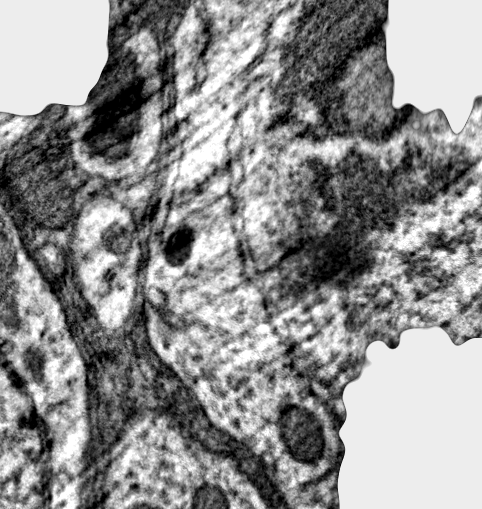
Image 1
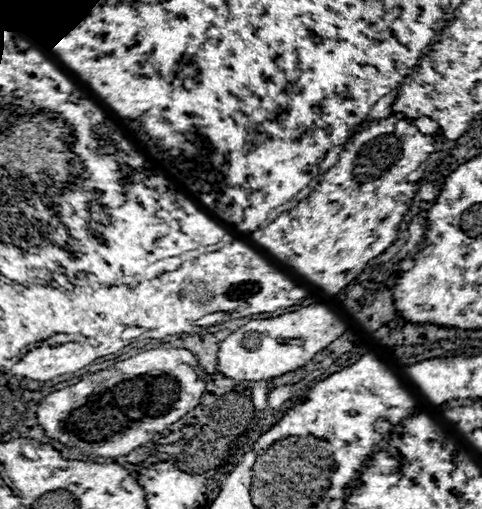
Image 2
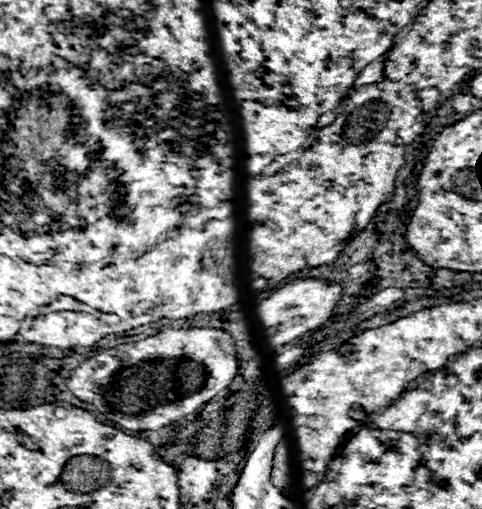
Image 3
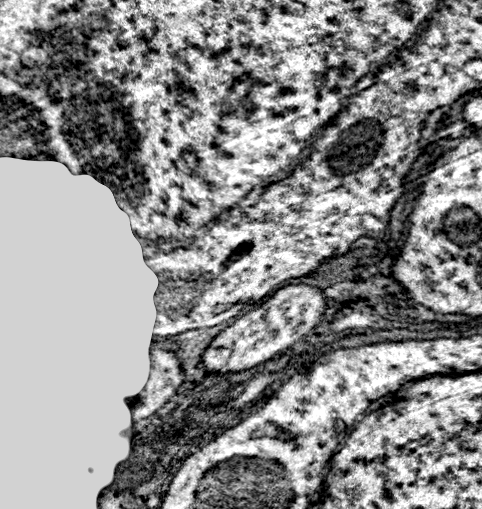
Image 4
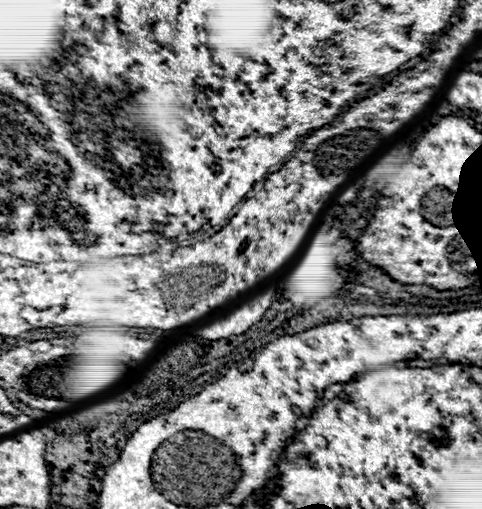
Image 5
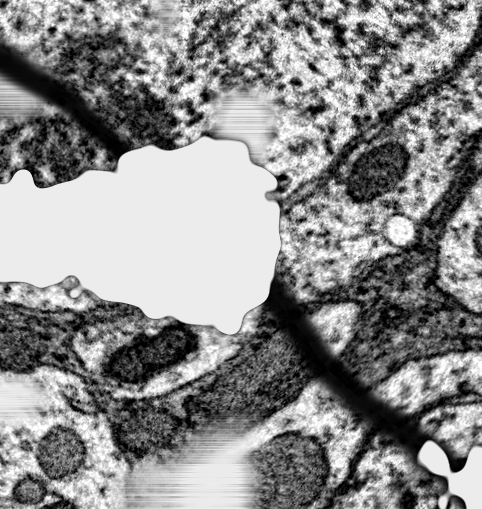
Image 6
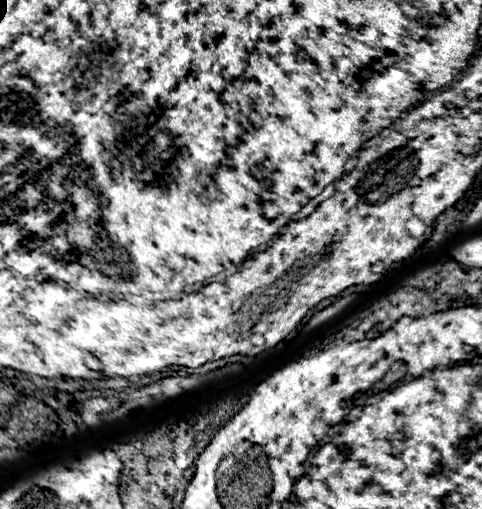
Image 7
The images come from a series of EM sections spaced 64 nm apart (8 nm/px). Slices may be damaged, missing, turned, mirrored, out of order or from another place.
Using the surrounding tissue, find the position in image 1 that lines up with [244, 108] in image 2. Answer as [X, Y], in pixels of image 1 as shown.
[381, 305]

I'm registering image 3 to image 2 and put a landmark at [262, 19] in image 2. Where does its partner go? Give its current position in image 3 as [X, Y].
[240, 4]

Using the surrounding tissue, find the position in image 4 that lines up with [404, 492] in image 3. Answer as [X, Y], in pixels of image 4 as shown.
[371, 502]

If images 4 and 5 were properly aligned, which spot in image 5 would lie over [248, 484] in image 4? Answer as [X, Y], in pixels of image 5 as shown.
[200, 455]

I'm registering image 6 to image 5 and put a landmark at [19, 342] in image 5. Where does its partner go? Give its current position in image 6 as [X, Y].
[87, 320]

